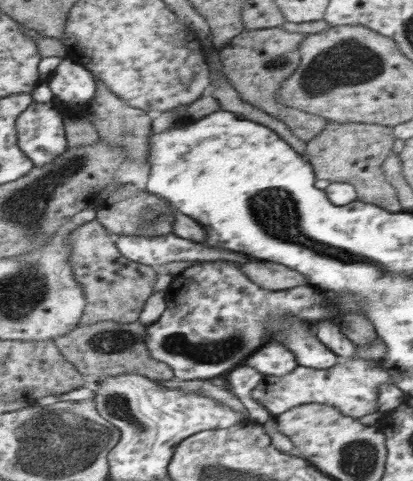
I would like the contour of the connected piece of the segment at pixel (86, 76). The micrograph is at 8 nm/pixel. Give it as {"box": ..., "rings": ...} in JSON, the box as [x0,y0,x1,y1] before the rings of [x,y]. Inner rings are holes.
{"box":[47,58,97,105],"rings":[[[65,58],[47,80],[54,99],[68,105],[90,105],[97,94],[97,82],[93,73],[81,63]]]}

